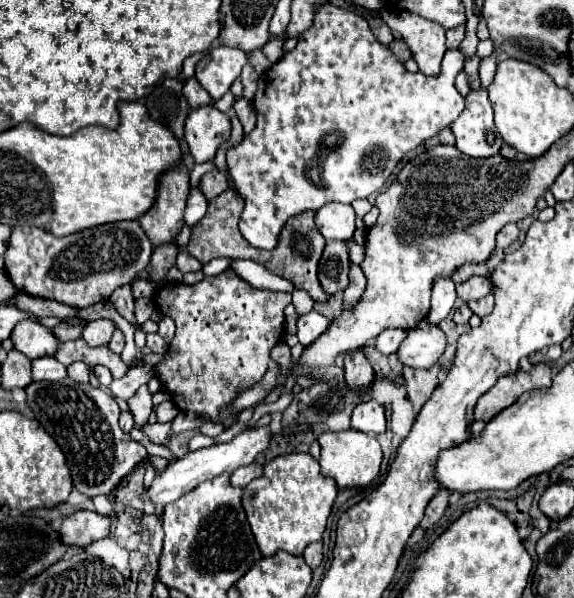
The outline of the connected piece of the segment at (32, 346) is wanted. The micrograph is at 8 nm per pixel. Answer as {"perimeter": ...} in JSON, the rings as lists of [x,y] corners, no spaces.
{"perimeter":[[[20,320],[18,326],[14,326],[10,338],[14,342],[14,348],[26,354],[30,360],[54,356],[60,344],[60,340],[52,334],[50,328],[32,320]]]}

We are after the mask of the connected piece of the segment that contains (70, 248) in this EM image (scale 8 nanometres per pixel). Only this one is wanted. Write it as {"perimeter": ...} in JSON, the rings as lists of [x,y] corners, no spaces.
{"perimeter":[[[136,220],[112,222],[112,224],[88,228],[88,230],[60,236],[60,238],[52,236],[50,232],[46,232],[38,226],[18,226],[12,232],[8,250],[4,254],[4,262],[6,262],[4,268],[6,268],[12,284],[30,296],[54,298],[64,304],[76,306],[76,308],[86,308],[96,302],[106,302],[108,296],[116,288],[132,282],[148,266],[150,256],[152,256],[152,244],[150,244],[150,240],[146,240],[146,234],[142,232],[142,228],[138,228]]]}

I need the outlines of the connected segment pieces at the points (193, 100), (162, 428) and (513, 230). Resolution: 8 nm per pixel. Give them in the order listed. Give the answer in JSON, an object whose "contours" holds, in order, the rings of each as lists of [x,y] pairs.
{"contours":[[[[188,78],[184,80],[184,88],[182,88],[190,108],[200,108],[200,106],[208,106],[212,100],[210,100],[210,94],[200,86],[200,82],[196,78]]],[[[146,424],[144,426],[144,434],[152,440],[152,442],[156,442],[156,444],[162,444],[162,442],[166,442],[168,440],[168,436],[170,436],[170,424]]],[[[506,224],[500,232],[498,232],[498,246],[508,246],[518,238],[518,226],[516,224]]]]}

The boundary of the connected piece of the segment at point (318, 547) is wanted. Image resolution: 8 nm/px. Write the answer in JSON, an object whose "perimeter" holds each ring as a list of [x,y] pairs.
{"perimeter":[[[312,542],[306,550],[304,550],[304,560],[310,568],[318,568],[322,562],[322,542]]]}

